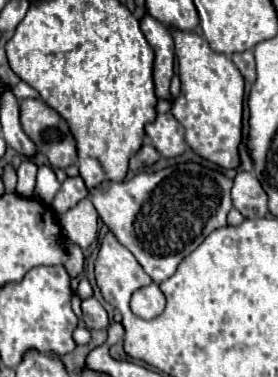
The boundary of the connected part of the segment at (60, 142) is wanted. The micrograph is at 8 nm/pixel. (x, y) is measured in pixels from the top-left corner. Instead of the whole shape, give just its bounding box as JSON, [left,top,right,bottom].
[20,100,76,170]

